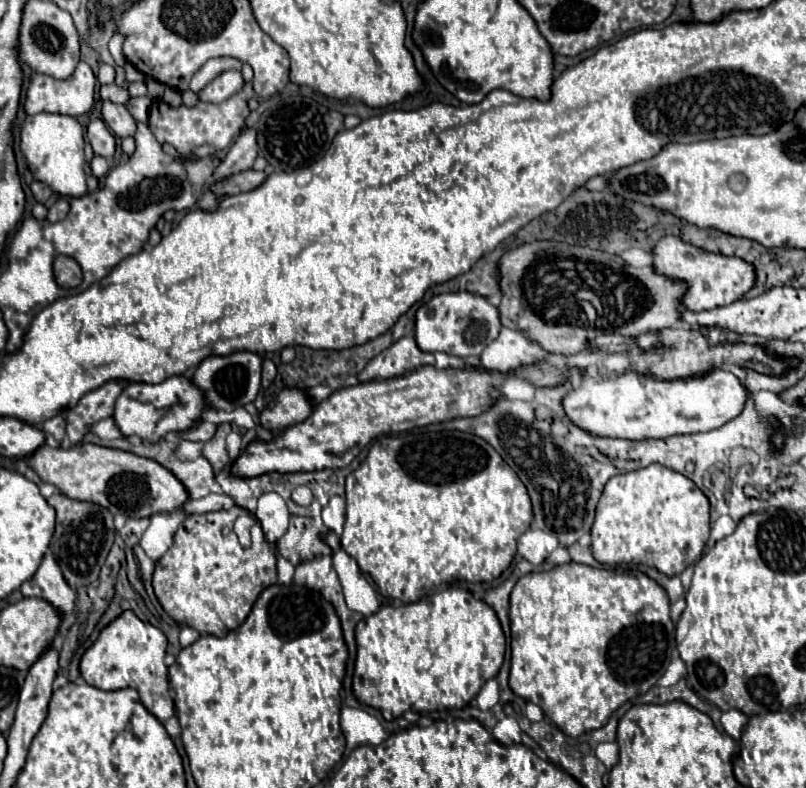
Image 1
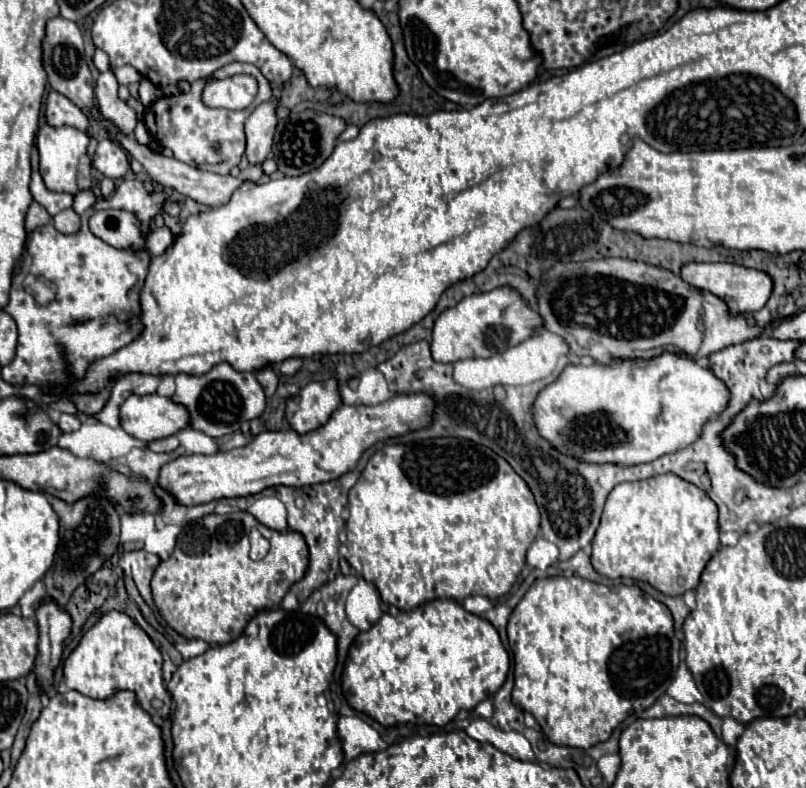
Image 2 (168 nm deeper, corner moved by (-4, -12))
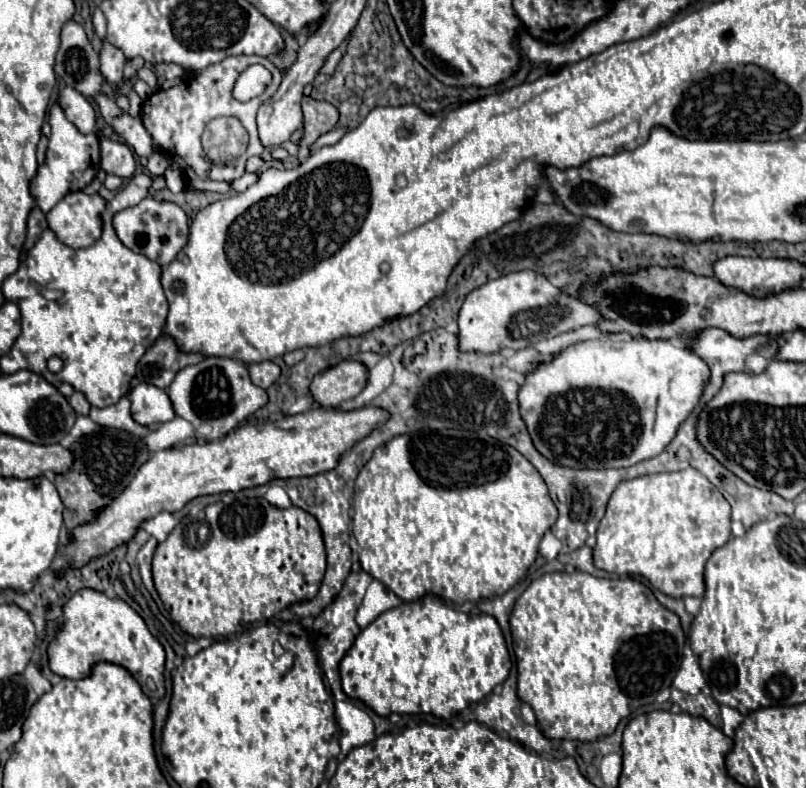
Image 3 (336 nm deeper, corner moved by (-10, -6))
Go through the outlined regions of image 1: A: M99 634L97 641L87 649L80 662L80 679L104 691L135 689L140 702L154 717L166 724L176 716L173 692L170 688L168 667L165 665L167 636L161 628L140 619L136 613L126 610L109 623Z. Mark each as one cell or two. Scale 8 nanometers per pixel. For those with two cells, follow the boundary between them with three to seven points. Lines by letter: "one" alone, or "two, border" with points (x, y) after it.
A: one

